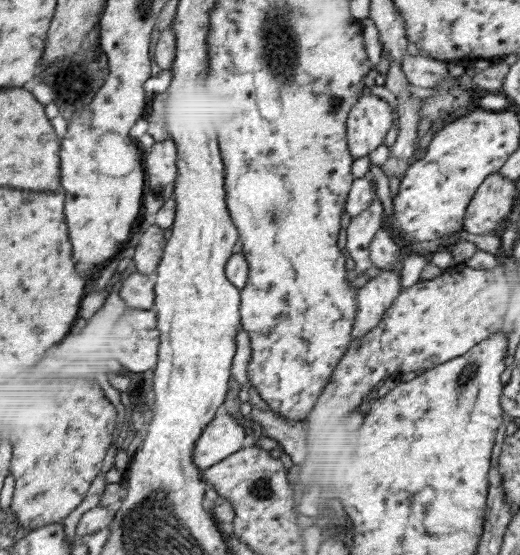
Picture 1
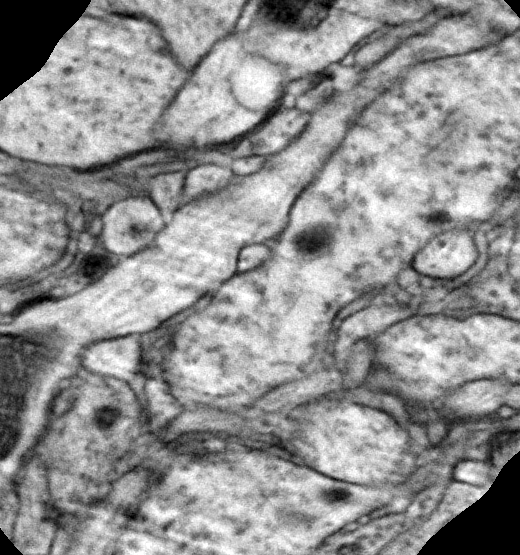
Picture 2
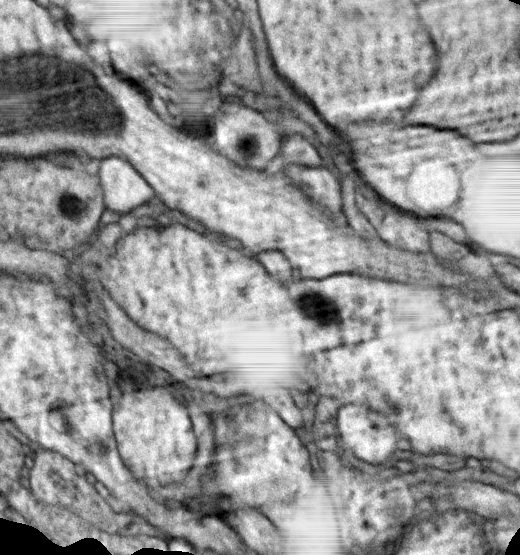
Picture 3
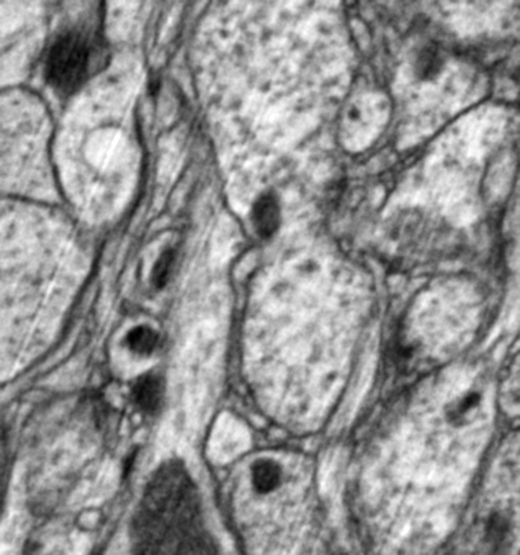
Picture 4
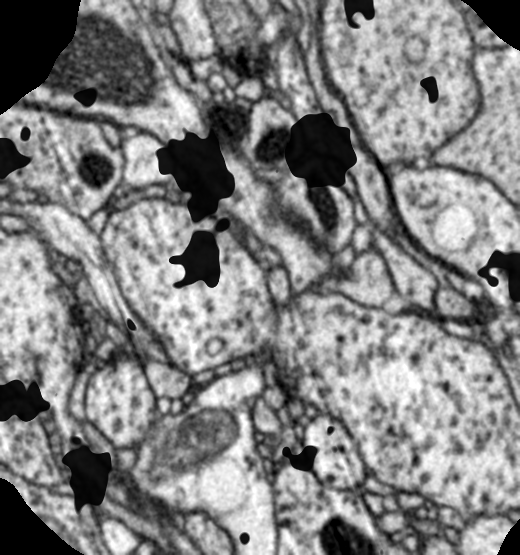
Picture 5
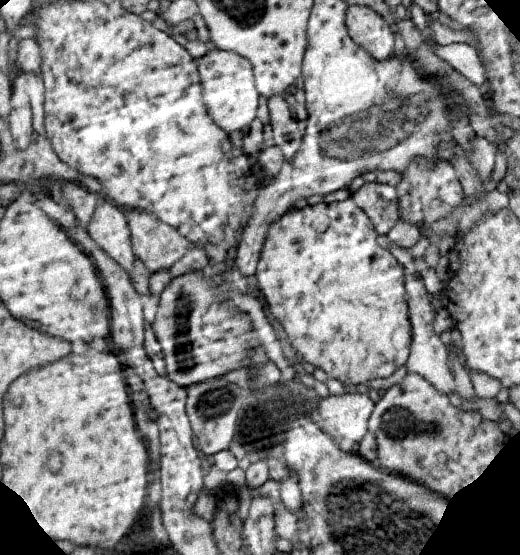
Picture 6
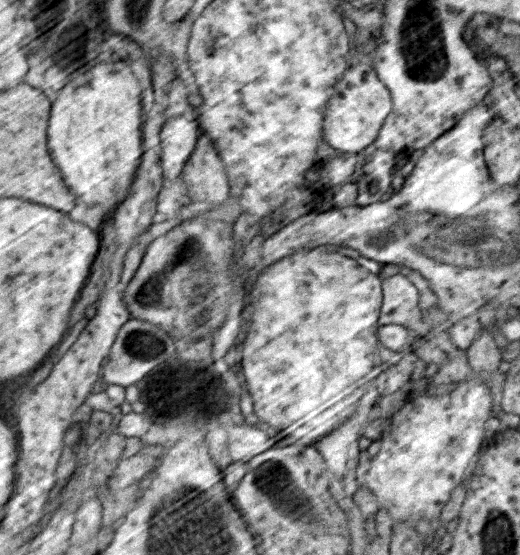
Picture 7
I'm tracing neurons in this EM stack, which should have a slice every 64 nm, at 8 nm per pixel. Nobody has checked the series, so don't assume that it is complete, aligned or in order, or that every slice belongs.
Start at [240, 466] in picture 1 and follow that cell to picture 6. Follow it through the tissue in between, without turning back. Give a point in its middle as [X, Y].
[420, 435]

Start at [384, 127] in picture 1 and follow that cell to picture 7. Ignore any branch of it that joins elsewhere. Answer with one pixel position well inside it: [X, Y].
[356, 109]

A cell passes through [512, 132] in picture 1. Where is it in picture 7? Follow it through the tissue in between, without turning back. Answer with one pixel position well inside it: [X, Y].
[474, 241]

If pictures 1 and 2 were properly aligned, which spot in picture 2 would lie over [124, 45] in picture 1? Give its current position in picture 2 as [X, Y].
[344, 22]

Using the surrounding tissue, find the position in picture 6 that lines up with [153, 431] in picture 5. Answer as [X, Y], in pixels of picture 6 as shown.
[401, 155]

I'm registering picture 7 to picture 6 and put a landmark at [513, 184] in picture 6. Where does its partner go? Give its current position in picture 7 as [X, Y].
[513, 370]

